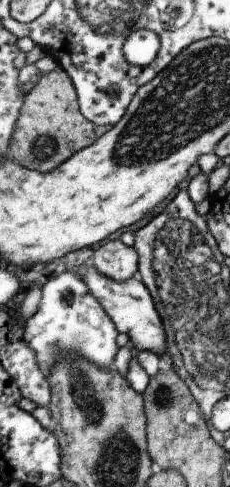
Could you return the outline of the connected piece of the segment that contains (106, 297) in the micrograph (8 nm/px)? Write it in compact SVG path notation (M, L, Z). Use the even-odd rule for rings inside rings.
M90 262L81 265L77 271L87 284L88 290L106 309L107 315L113 320L118 333L128 335L137 351L153 352L159 357L167 353L166 331L161 316L155 307L150 291L138 276L123 283L116 282L101 275Z

